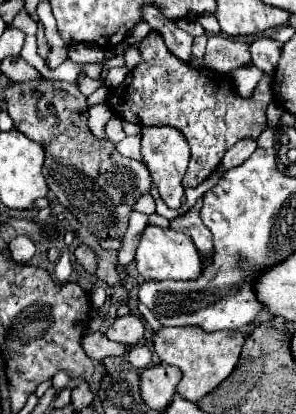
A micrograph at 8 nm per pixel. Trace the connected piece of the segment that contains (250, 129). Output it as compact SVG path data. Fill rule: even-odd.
M152 32L140 42L140 54L142 60L138 68L130 70L122 84L109 90L107 103L110 110L126 122L140 126L172 126L184 134L190 144L190 164L182 180L184 188L204 182L216 172L230 146L242 138L258 138L266 128L266 108L272 102L268 74L260 78L253 92L255 98L242 98L228 74L208 68L190 68L176 56L170 56L158 32Z

